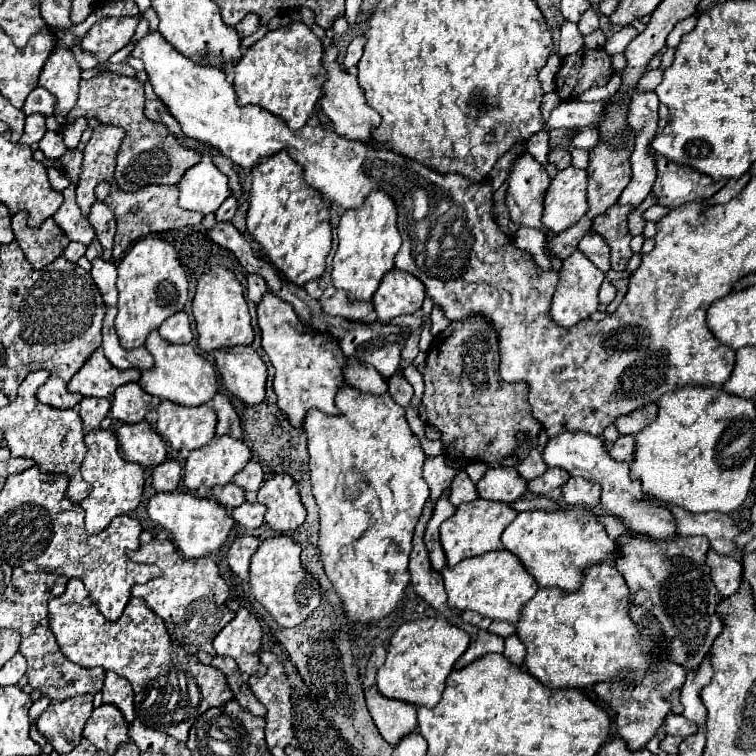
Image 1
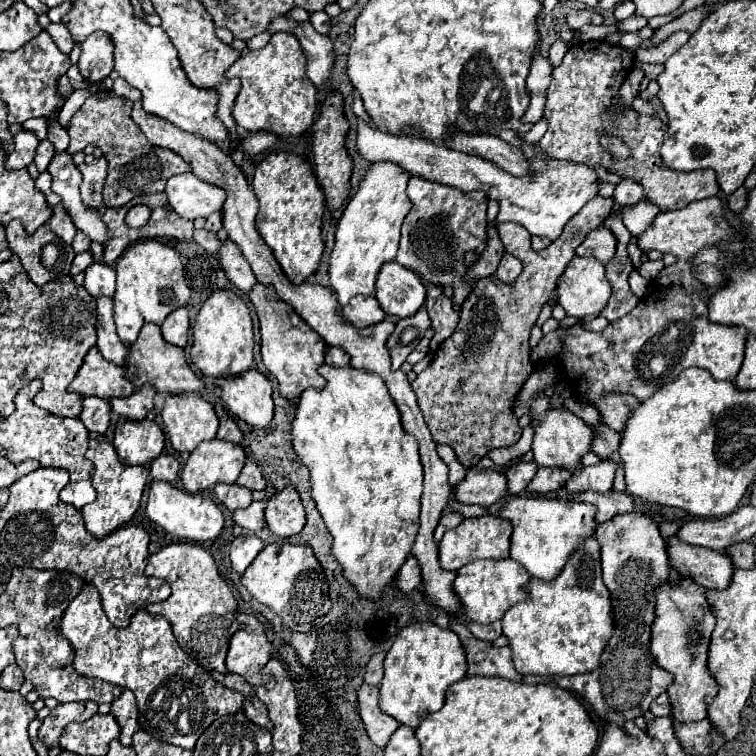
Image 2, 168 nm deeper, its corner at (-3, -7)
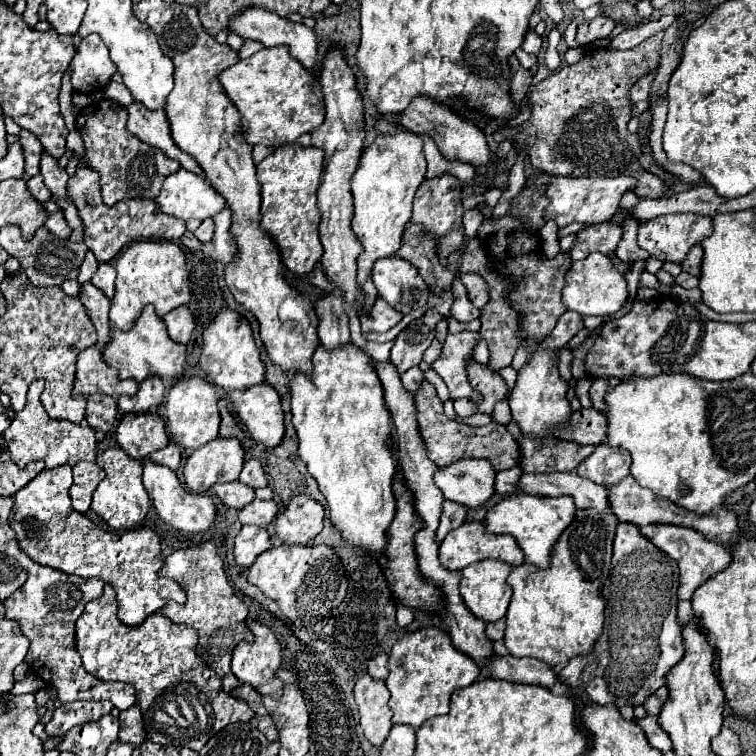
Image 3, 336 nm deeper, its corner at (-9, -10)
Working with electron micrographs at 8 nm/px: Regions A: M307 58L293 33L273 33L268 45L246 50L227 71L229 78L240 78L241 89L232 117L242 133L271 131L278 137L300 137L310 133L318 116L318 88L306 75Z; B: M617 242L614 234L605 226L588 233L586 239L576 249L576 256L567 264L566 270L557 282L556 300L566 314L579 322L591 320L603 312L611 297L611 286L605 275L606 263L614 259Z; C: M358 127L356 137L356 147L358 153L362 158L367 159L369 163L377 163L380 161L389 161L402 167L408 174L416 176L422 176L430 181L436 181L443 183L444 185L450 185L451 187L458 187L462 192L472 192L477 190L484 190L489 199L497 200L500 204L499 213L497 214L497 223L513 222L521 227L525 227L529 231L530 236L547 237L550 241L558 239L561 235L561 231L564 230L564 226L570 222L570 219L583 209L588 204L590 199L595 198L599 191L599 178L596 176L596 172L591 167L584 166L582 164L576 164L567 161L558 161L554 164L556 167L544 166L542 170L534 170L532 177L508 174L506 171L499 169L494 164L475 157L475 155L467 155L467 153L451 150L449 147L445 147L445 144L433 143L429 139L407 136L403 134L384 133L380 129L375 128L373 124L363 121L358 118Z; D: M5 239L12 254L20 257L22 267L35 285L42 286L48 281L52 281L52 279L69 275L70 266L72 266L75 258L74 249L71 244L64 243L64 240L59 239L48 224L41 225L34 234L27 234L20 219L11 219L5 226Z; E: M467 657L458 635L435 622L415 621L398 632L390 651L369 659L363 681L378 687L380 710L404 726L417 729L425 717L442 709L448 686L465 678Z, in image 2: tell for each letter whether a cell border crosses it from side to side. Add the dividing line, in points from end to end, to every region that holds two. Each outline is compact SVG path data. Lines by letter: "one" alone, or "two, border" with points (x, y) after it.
A: one
B: two, border (576, 255), (593, 256), (604, 266)
C: one
D: one
E: two, border (387, 652), (382, 664), (383, 675), (379, 686)

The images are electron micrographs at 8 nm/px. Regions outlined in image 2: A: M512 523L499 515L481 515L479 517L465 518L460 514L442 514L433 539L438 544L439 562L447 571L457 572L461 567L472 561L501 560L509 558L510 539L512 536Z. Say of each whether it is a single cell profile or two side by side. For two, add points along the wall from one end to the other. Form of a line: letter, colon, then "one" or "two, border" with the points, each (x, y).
A: two, border (464, 517), (441, 538), (438, 544)

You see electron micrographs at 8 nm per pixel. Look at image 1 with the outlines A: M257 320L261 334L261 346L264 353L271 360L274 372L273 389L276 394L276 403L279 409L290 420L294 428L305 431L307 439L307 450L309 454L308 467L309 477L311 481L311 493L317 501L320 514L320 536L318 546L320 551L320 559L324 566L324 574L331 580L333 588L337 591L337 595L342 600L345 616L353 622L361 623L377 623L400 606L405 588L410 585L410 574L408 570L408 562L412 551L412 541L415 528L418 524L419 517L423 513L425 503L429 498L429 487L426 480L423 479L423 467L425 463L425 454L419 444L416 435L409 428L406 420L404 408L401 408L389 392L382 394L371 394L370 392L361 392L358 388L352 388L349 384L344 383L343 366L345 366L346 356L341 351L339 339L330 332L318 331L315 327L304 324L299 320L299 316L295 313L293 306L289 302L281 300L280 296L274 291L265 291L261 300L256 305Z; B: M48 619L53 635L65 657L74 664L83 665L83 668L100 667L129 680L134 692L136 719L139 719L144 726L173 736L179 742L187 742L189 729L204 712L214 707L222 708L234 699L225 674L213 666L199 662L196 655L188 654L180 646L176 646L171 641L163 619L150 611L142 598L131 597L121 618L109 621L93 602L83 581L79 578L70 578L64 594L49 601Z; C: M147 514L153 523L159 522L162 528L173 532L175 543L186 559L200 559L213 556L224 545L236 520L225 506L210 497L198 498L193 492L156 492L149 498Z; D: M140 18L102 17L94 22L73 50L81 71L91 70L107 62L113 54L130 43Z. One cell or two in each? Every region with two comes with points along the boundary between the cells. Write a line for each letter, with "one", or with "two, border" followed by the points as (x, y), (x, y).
A: two, border (344, 384), (334, 395), (337, 411), (328, 414), (311, 408), (302, 420), (302, 428)
B: one
C: one
D: two, border (79, 42), (80, 47), (88, 51), (99, 63)

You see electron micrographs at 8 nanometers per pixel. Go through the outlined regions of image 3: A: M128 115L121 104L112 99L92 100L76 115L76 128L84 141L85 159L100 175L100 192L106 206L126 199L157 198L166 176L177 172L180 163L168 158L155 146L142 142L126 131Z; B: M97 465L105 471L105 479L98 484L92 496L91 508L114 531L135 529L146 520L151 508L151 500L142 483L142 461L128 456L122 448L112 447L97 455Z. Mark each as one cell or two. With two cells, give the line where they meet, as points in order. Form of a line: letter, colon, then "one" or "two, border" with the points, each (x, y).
A: one
B: one

